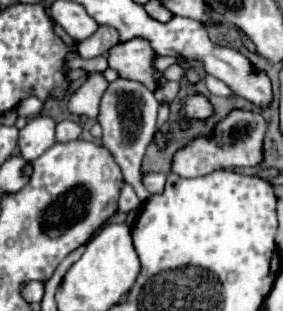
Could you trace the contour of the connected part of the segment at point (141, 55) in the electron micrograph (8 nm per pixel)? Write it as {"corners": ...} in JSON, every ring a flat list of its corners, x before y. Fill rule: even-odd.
{"corners":[[127,40,125,44,119,42,107,54,111,70,125,80,137,80,145,84,151,92,159,88,155,82,155,58,157,54,153,48,149,48,149,40]]}

